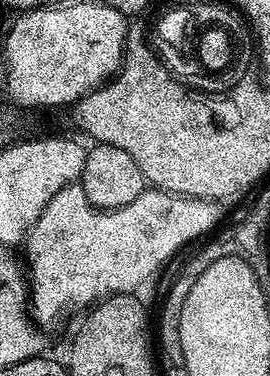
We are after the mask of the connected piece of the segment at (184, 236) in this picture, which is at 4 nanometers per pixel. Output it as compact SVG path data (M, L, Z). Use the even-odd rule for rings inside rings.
M81 183L64 186L54 195L52 202L44 206L44 214L36 218L24 241L24 264L28 269L28 312L33 323L42 330L58 328L65 316L78 311L81 313L100 300L137 293L137 288L145 280L152 279L185 244L198 239L201 241L206 236L205 232L213 233L219 227L218 219L222 212L218 208L221 207L213 200L193 200L191 196L177 196L151 187L147 187L140 198L128 202L128 206L97 208L88 202Z

